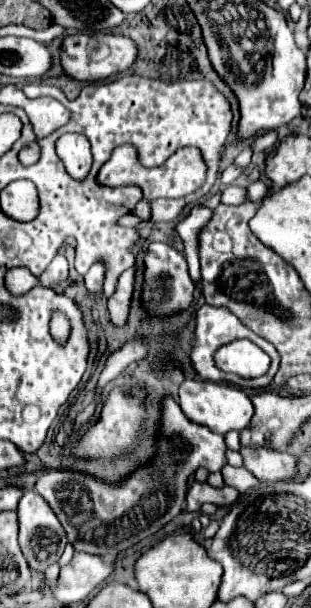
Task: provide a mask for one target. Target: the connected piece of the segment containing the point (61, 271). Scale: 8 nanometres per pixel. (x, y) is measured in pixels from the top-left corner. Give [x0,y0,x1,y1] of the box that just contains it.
[40,253,68,287]

